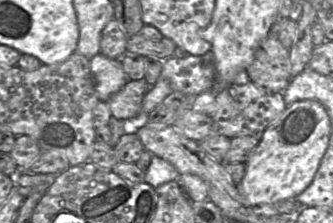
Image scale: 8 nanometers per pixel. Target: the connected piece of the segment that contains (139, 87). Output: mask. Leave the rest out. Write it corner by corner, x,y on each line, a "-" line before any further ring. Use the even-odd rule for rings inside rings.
144,79
128,80
107,101
112,117
133,123
143,118
140,114
142,100
150,87

